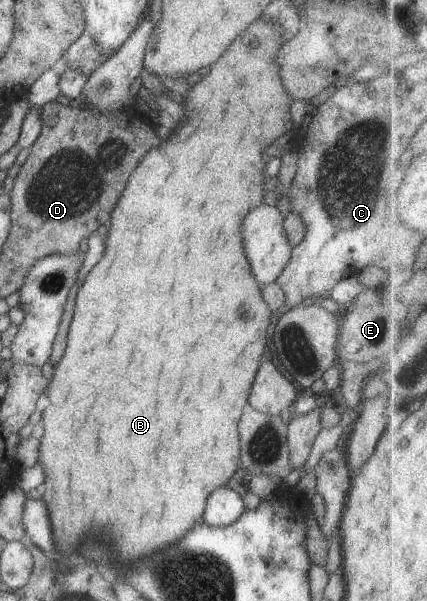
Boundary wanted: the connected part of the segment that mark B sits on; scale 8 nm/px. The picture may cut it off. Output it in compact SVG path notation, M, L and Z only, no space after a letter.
M260 17L258 21L254 21L248 29L244 30L244 35L237 37L228 47L227 50L220 56L220 59L212 65L210 73L206 77L202 77L197 83L191 84L191 88L185 93L184 97L178 99L184 99L184 113L186 113L186 119L178 125L178 129L170 135L170 139L162 141L158 147L154 145L154 149L150 149L146 155L143 155L140 158L140 163L137 163L137 166L132 170L130 177L128 178L127 184L125 185L124 191L118 199L115 208L112 210L110 219L108 221L109 231L108 231L108 241L106 241L104 255L102 259L96 263L96 267L90 269L84 281L84 287L80 287L78 293L76 294L74 309L74 319L70 322L69 330L67 333L67 344L64 355L59 361L58 365L55 367L53 378L49 383L46 393L48 393L48 399L52 405L46 407L46 411L42 412L44 415L44 435L42 435L42 445L40 445L40 463L46 467L46 491L44 491L44 501L48 505L48 511L50 511L50 517L52 517L52 533L54 533L54 539L56 539L56 545L60 549L60 553L64 557L72 555L76 551L76 547L86 539L86 535L92 535L92 533L102 533L108 541L110 541L110 549L114 551L116 559L120 563L132 563L156 549L162 549L170 543L174 543L176 539L180 539L186 531L191 530L197 522L203 521L203 513L205 510L205 501L208 499L208 496L219 487L226 485L228 480L232 476L236 476L236 472L239 470L241 465L241 455L240 455L240 440L238 432L236 431L236 423L238 419L242 417L242 414L248 408L249 395L253 386L253 381L255 380L256 372L261 366L261 363L264 361L264 353L268 353L266 347L266 339L268 339L268 325L270 325L270 317L272 315L272 310L268 307L268 304L264 301L261 285L257 282L257 279L252 275L251 265L249 259L246 259L246 253L244 253L244 245L242 245L242 235L240 235L240 225L244 221L244 215L262 205L264 197L264 167L266 167L266 147L278 139L280 135L287 136L288 131L295 129L292 125L292 121L286 121L282 117L290 117L291 113L289 111L290 104L294 101L291 98L291 95L286 91L286 88L283 86L283 81L281 78L281 71L279 70L279 63L277 62L277 53L278 50L282 47L284 41L281 36L281 31L279 30L279 25L271 22L270 20L265 20Z

